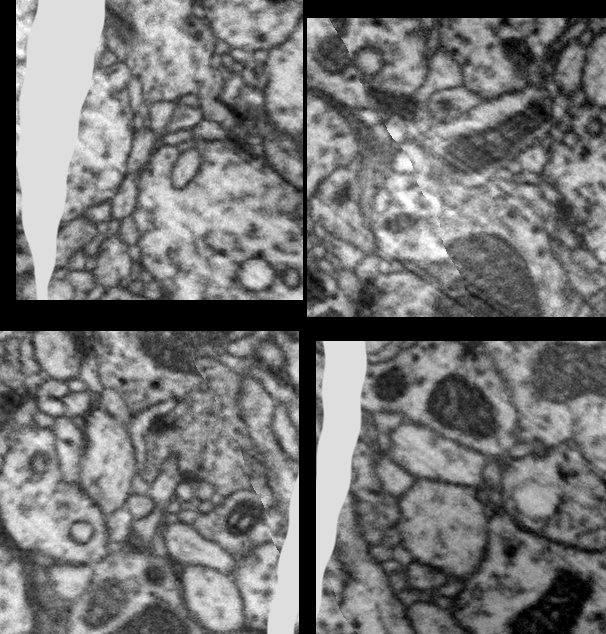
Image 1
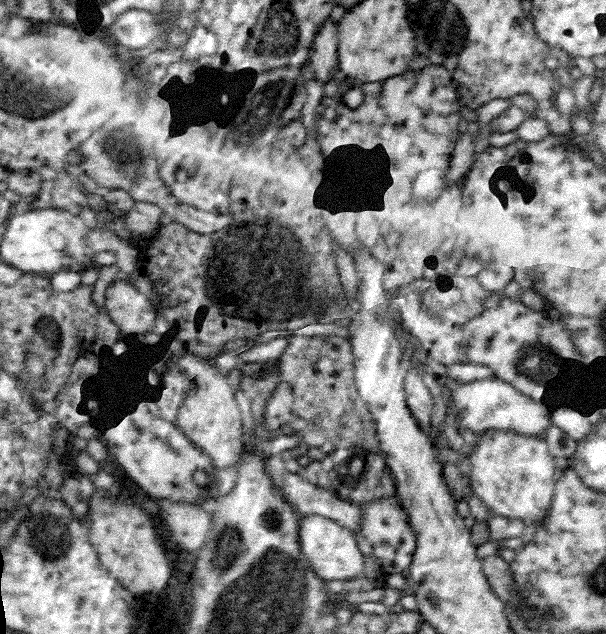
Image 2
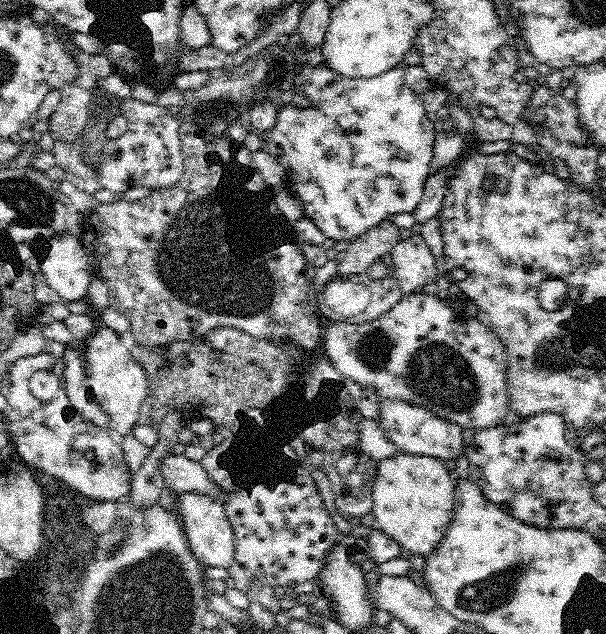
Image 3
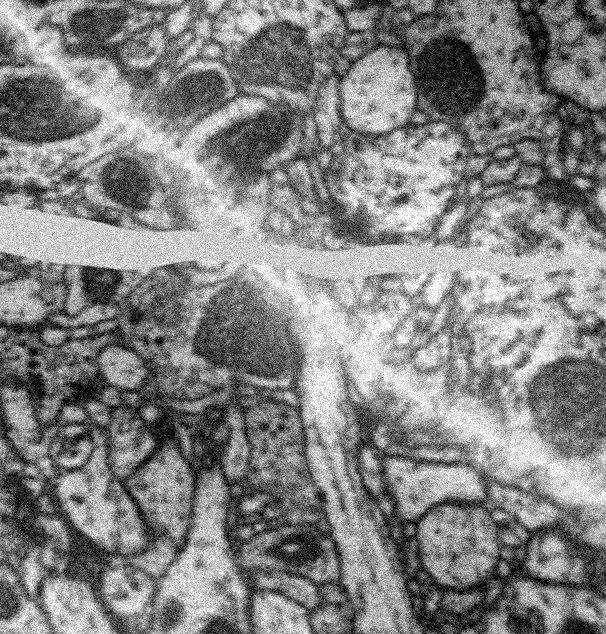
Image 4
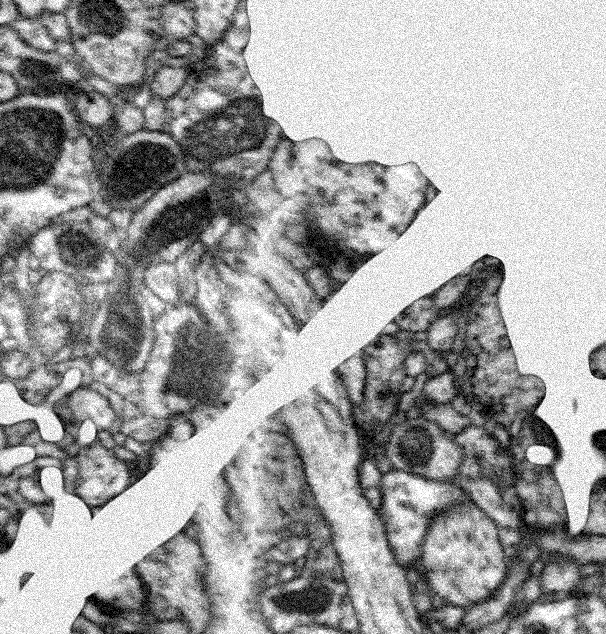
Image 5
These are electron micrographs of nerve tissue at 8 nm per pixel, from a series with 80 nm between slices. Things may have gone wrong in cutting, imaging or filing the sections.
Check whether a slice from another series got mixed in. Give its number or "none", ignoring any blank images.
none

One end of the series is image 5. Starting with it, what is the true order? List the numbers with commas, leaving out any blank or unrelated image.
5, 4, 2, 1, 3

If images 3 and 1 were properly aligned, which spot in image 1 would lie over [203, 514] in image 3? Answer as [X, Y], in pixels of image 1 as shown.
[196, 573]

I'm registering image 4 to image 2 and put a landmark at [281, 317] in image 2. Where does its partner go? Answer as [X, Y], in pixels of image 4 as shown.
[270, 374]

